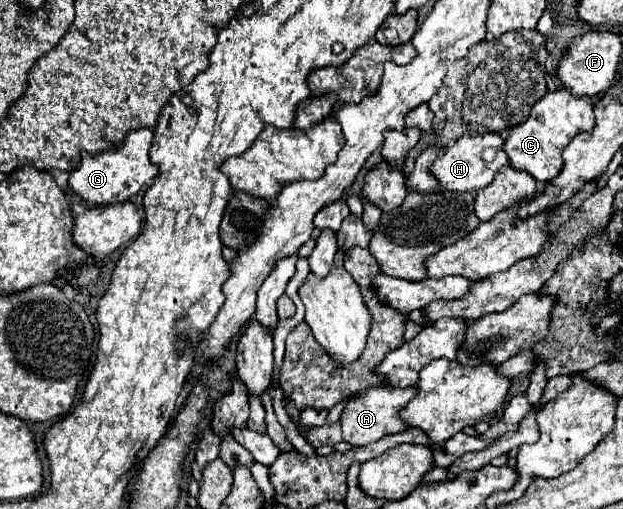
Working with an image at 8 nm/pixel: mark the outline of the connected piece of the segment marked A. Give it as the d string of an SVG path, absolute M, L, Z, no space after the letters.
M372 387L372 389L368 389L364 395L350 401L342 411L340 421L342 421L344 441L362 447L362 445L378 441L384 435L406 431L408 425L400 417L400 413L408 405L408 401L416 397L416 393L418 393L418 387L406 387L406 389L400 389L400 387Z

